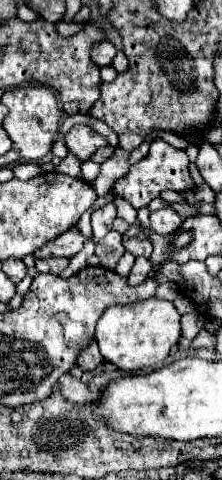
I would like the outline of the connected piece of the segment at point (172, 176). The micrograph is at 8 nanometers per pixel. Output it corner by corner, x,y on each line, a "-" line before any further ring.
154,140
150,144
150,150
148,150
146,158
142,158
138,164
134,164
130,168
130,172
122,180
118,180
114,184
114,190
124,200
128,200
136,210
140,210
140,208
148,206
150,200
158,198
158,194
162,190
166,190
166,188
170,188
170,190
186,190
186,188
190,188
194,184
194,180
192,180
192,176
188,172
188,162
190,160
188,160
188,154
184,150
178,150
178,148
170,146
170,144
166,144
164,140

